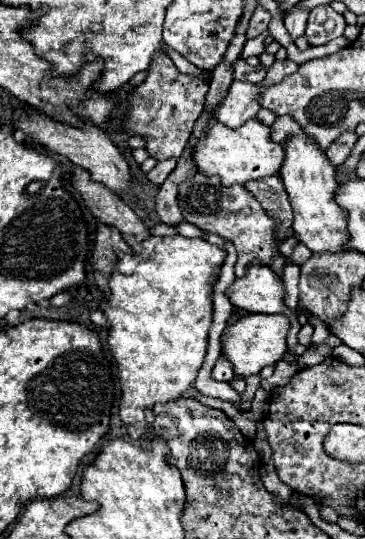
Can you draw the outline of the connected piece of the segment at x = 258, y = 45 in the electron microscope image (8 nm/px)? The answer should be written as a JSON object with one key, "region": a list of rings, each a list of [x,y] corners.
{"region":[[[264,32],[262,36],[258,36],[254,40],[248,40],[246,46],[244,46],[244,50],[242,50],[242,60],[250,58],[250,56],[260,56],[264,52],[264,38],[266,36],[268,36],[268,32]]]}

